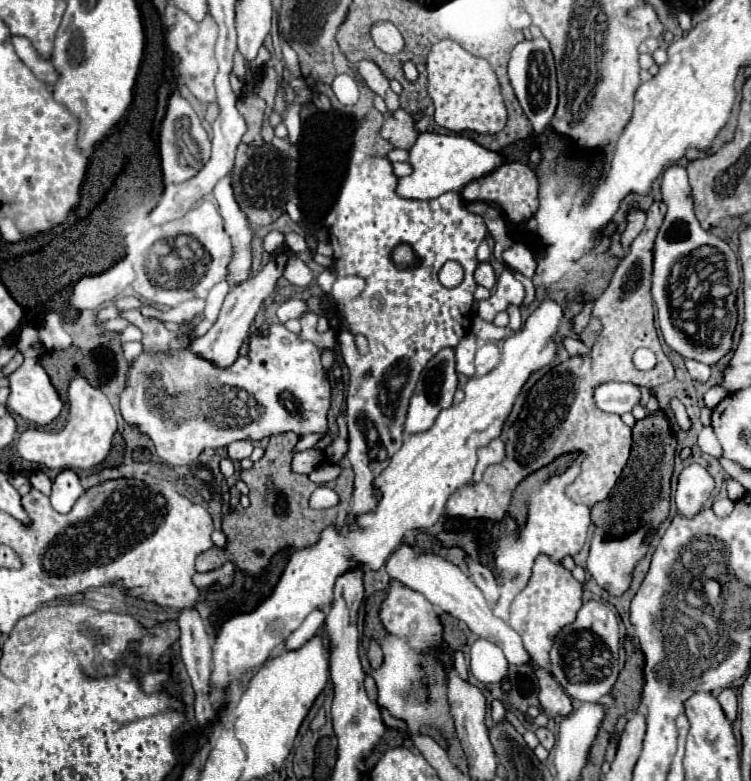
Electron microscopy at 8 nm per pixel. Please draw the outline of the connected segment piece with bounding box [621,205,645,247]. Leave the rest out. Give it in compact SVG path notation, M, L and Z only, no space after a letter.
M633 205L631 211L629 211L629 217L627 217L627 219L629 219L629 225L627 225L627 229L625 229L623 237L621 237L623 247L629 247L631 241L641 233L641 229L643 229L643 225L645 225L645 213L639 211L637 205Z

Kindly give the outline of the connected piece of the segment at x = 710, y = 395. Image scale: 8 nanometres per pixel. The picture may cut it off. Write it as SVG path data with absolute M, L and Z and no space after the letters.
M715 385L715 387L711 387L707 393L705 393L705 405L709 407L709 409L713 409L713 407L717 407L725 397L723 395L727 395L729 391L725 389L725 387L721 387L721 385Z

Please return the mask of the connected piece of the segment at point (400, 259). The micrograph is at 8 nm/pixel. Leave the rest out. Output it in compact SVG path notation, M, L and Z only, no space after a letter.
M397 245L393 249L393 261L401 267L413 267L417 261L415 261L415 253L411 251L409 245Z

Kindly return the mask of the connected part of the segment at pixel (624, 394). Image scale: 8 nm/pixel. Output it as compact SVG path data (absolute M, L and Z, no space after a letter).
M601 383L593 391L593 397L601 411L615 415L623 415L631 411L633 405L641 401L639 389L631 383Z

